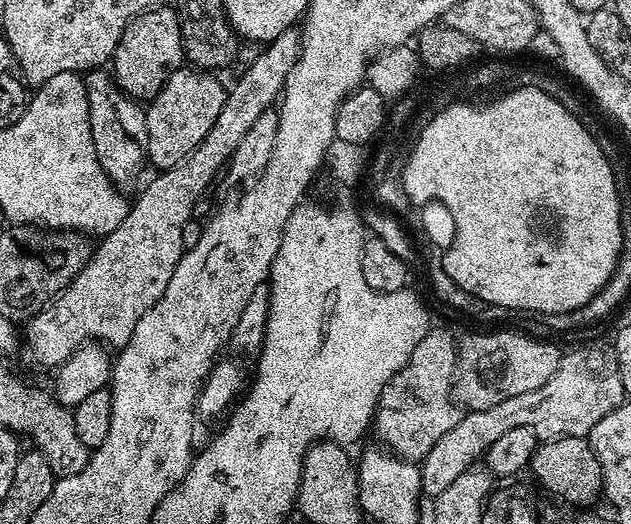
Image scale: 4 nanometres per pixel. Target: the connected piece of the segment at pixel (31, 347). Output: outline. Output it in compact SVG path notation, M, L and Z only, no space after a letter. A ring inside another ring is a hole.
M295 27L277 35L277 39L266 42L261 55L257 55L251 66L234 78L235 86L227 89L227 98L221 107L221 115L217 115L217 123L209 127L209 135L205 135L205 139L201 139L197 148L181 163L177 163L172 169L164 169L154 174L156 177L140 191L139 198L130 202L125 219L121 219L121 223L117 223L114 231L102 238L98 242L99 245L94 246L92 255L87 260L87 266L70 281L67 288L50 305L30 318L28 325L31 326L27 329L27 337L25 333L25 349L27 345L27 357L33 364L40 365L43 369L54 370L64 365L80 345L102 343L107 347L112 347L111 345L121 347L129 343L129 335L133 335L137 319L141 319L145 311L155 306L157 299L161 299L169 279L173 279L173 271L185 252L181 243L181 231L185 223L193 220L194 213L191 212L194 211L195 204L202 199L203 192L211 185L211 180L218 173L220 176L224 172L233 151L237 151L237 143L241 143L249 127L253 127L259 116L268 112L280 100L285 79L289 79L289 71L297 63L300 48L301 33Z

